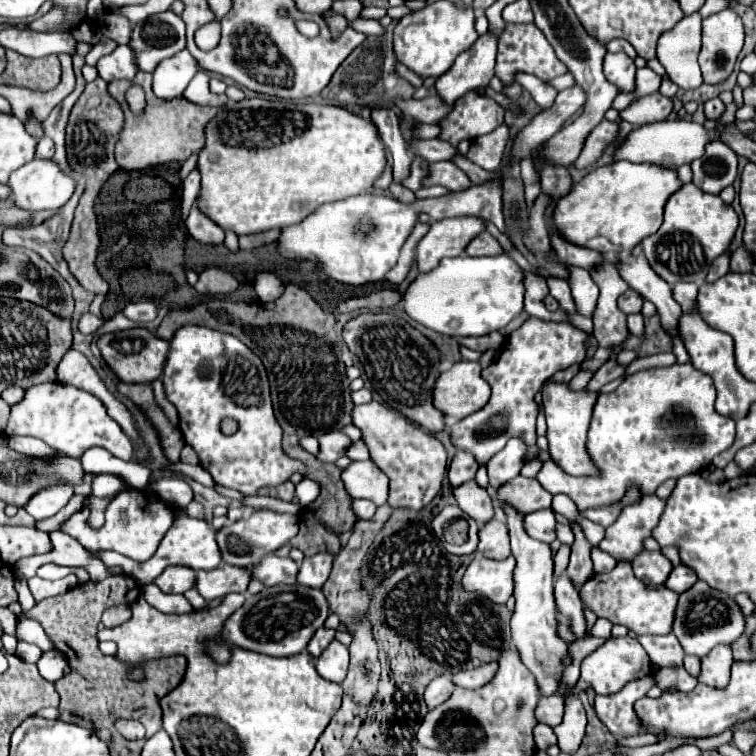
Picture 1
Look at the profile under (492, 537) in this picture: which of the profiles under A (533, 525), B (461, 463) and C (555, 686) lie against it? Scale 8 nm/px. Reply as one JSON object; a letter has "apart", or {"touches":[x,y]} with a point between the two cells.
{"A":"apart","B":"apart","C":{"touches":[508,535]}}

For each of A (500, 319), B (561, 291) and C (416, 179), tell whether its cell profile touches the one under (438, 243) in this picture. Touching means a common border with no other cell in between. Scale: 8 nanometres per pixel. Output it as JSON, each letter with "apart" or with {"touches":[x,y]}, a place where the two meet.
{"A":{"touches":[440,262]},"B":"apart","C":"apart"}

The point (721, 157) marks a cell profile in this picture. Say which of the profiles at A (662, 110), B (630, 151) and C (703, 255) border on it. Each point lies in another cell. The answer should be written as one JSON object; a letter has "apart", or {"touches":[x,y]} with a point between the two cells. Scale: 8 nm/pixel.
{"A":"apart","B":{"touches":[704,149]},"C":{"touches":[703,189]}}

